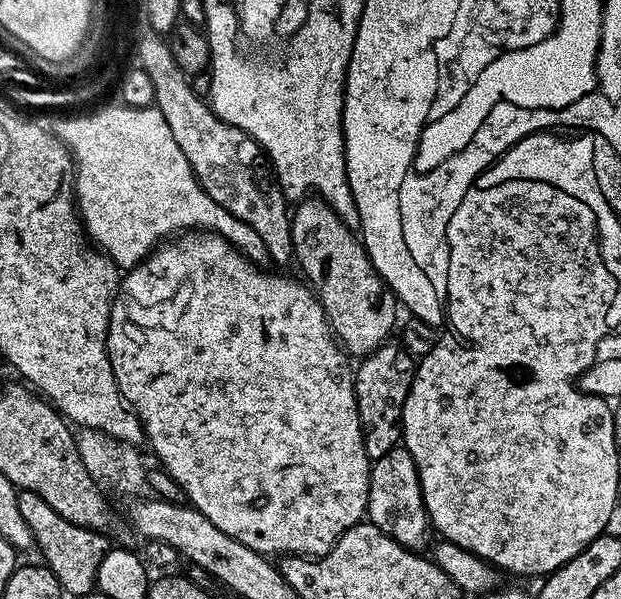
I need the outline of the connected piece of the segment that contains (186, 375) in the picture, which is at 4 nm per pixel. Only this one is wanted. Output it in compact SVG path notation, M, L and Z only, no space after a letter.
M196 229L164 242L142 263L130 268L122 276L119 293L111 304L107 356L124 403L141 421L146 442L151 442L156 457L163 462L160 463L162 470L167 471L173 481L177 481L180 492L185 499L187 495L186 502L190 506L209 517L209 521L213 521L221 533L229 533L229 537L241 541L241 545L261 555L318 557L330 551L340 535L344 535L352 525L364 518L372 460L368 459L363 444L363 426L359 424L357 413L353 367L347 364L348 356L327 324L319 296L306 282L298 283L295 279L286 279L283 273L263 270L267 269L251 262L239 248L214 231Z

